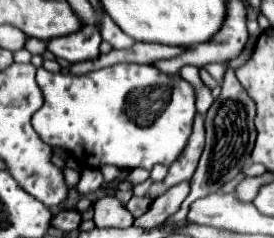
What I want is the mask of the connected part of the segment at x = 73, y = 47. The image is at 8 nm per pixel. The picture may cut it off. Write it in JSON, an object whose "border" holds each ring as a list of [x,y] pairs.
{"border":[[[83,25],[77,33],[51,39],[47,43],[47,49],[55,57],[61,57],[69,63],[79,63],[79,61],[89,61],[89,59],[97,57],[99,45],[101,45],[99,29],[91,27],[91,25]]]}

